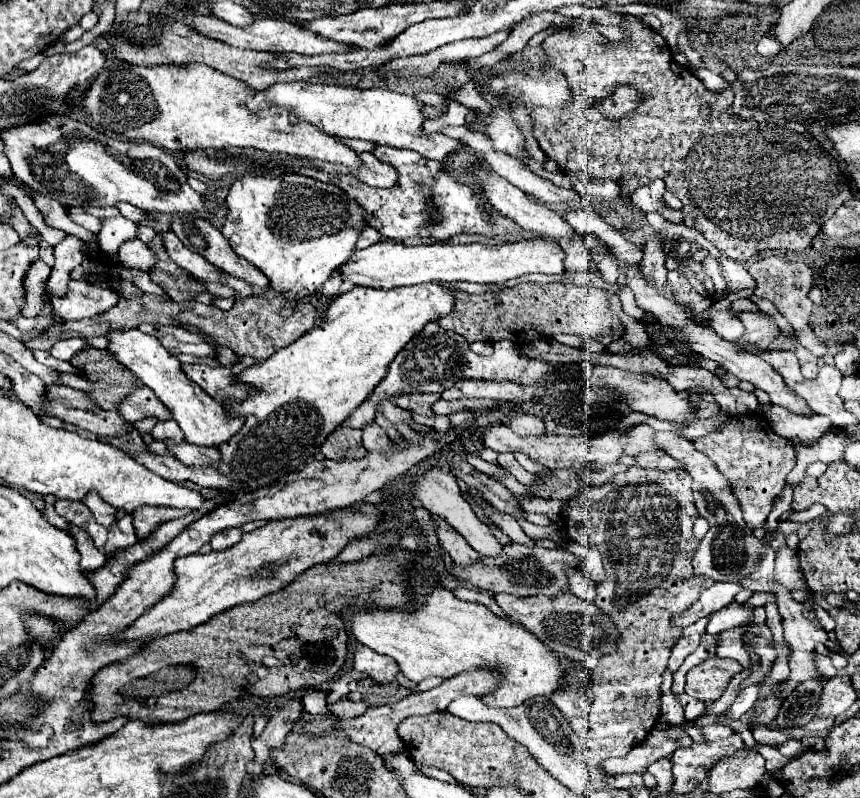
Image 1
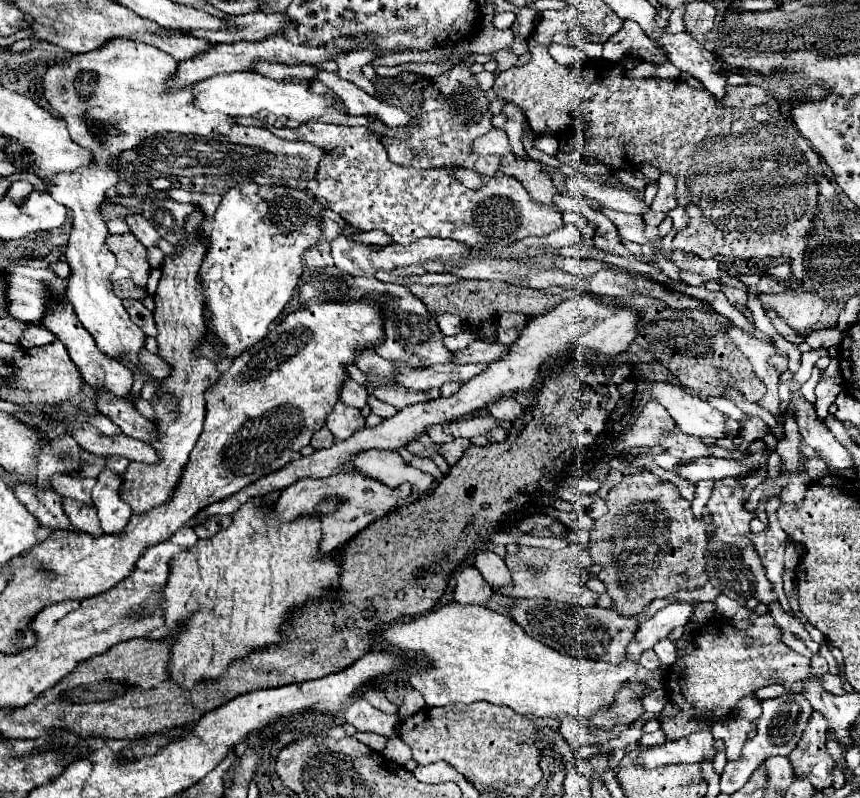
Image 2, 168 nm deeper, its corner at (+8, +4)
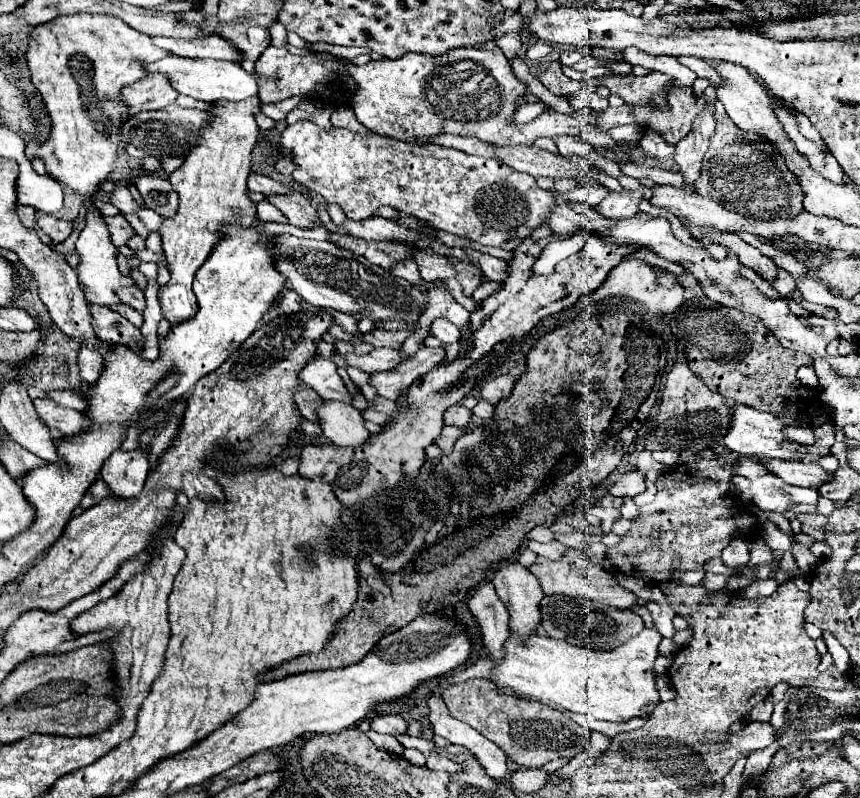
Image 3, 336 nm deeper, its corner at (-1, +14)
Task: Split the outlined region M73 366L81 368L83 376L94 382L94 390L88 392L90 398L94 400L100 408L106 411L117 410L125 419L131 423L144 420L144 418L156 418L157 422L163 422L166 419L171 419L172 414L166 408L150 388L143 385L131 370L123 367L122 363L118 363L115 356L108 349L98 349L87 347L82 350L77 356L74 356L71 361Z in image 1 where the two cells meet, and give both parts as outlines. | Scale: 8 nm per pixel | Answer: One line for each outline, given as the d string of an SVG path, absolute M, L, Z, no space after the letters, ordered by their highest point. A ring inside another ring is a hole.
M87 347L71 361L81 368L83 376L94 382L94 390L88 392L100 408L117 410L138 385L143 385L131 370L118 363L108 349Z
M138 385L132 395L124 400L118 411L125 419L131 423L144 420L144 418L156 418L157 422L163 422L166 419L171 419L172 414L166 408L150 388L145 385Z

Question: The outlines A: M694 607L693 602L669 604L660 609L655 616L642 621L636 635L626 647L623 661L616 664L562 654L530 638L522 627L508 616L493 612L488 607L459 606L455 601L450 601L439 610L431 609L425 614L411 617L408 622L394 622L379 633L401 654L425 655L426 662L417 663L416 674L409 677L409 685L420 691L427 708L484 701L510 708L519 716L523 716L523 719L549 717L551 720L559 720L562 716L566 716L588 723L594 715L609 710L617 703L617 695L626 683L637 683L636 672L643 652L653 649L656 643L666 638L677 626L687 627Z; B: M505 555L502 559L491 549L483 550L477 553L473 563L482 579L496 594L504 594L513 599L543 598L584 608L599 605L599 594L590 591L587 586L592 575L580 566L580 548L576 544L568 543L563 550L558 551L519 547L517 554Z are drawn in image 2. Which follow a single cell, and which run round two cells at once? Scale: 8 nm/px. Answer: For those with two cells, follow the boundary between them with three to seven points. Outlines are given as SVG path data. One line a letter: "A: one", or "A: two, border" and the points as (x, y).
A: one
B: two, border (503, 558), (503, 562), (509, 570), (512, 584), (504, 587), (500, 591), (502, 593)

